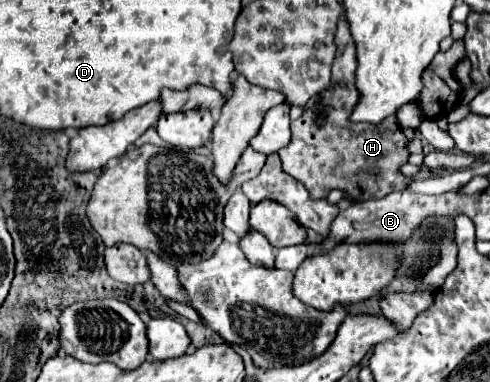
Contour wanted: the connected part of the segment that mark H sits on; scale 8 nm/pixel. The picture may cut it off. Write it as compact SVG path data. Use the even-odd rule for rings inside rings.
M342 16L334 36L336 58L332 64L332 86L324 94L316 94L304 114L292 122L292 140L278 152L282 170L302 182L312 198L326 198L332 190L342 190L352 202L382 198L394 190L406 190L412 178L400 172L400 166L408 162L408 140L398 128L398 120L388 116L386 122L374 124L352 124L348 116L358 104L358 90L354 86L356 72L356 46L348 24Z

